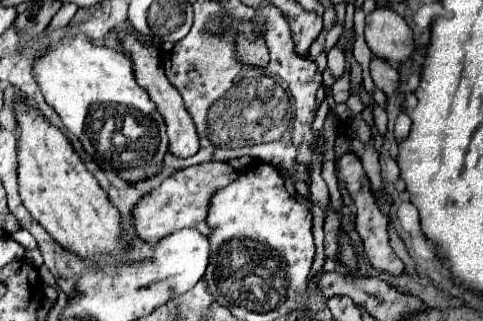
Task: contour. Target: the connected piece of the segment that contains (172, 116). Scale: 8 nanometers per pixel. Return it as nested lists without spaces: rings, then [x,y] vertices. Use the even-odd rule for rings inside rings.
[[[121,32],[119,38],[121,38],[123,46],[125,46],[125,52],[129,52],[129,56],[131,56],[131,62],[133,62],[133,68],[135,68],[135,78],[137,78],[137,82],[151,94],[151,100],[157,104],[157,110],[159,110],[161,116],[165,118],[171,154],[175,154],[175,156],[179,156],[179,158],[189,158],[189,156],[197,154],[197,150],[199,150],[199,136],[197,136],[195,124],[191,122],[191,116],[189,116],[187,110],[185,110],[185,104],[183,104],[181,94],[179,94],[177,88],[171,86],[169,80],[165,78],[159,50],[157,50],[155,46],[147,46],[147,44],[137,42],[129,32]]]

